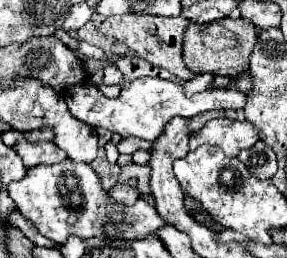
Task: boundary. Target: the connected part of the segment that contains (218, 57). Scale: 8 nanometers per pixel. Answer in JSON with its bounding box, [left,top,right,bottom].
[183,17,257,77]

